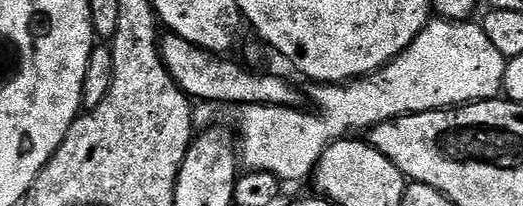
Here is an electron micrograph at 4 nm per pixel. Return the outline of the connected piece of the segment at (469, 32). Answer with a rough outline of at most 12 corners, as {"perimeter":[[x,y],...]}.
{"perimeter":[[435,17],[382,69],[318,84],[322,114],[242,106],[247,171],[313,175],[331,142],[494,100],[507,58]]}

